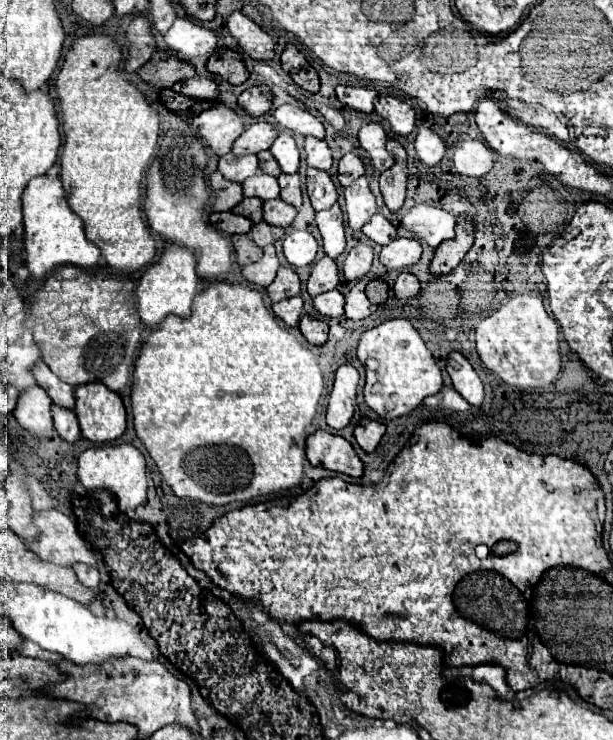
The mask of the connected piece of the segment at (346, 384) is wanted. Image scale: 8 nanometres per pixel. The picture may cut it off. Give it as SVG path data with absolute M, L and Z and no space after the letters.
M346 363L336 371L334 389L328 403L326 423L332 429L344 429L356 411L356 387L358 387L358 371Z

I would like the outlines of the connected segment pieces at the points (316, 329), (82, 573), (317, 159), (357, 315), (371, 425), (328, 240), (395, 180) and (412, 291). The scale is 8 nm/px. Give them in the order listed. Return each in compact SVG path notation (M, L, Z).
M304 315L300 319L300 331L310 345L324 345L326 339L328 339L328 323L316 321L308 315Z
M78 563L72 569L74 569L74 573L76 573L76 577L78 577L78 581L82 585L86 585L88 589L94 589L96 591L96 587L100 583L100 575L98 575L98 569L96 567L86 567L84 563Z
M306 137L306 165L308 167L316 167L322 171L328 171L332 165L332 153L328 149L328 145L324 141L318 141L314 137Z
M364 277L364 279L358 279L358 283L350 289L350 293L346 295L346 317L352 319L352 321L358 321L358 319L366 319L368 315L372 315L376 311L376 305L372 305L368 301L368 297L364 295L364 287L370 279Z
M364 419L364 421L354 429L354 437L356 437L358 445L360 445L366 453L372 453L372 451L380 445L380 439L384 437L384 431L386 431L386 425L384 425L384 423L372 421L372 419Z
M332 205L326 211L316 213L316 223L322 233L324 241L324 251L330 259L336 259L344 247L346 247L346 237L344 237L344 221L342 221L342 211L338 205Z
M394 139L388 141L386 149L396 157L396 163L380 175L380 191L384 197L386 207L396 213L406 197L406 179L408 179L408 169L406 169L406 151L402 145L398 145Z
M402 271L402 273L398 275L396 283L394 283L394 295L396 295L396 299L408 301L408 299L416 297L418 291L420 291L420 281L418 281L412 273Z

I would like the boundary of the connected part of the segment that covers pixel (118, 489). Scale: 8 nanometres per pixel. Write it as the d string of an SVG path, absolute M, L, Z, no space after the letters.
M118 445L118 447L92 447L86 449L78 457L78 479L90 495L98 491L112 493L118 503L120 511L136 509L146 501L146 463L142 453L134 445Z

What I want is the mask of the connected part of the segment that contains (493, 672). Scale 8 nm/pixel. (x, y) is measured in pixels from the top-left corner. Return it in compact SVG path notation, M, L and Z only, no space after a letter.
M478 665L478 667L474 667L474 671L472 671L472 679L474 681L484 681L484 683L488 683L494 691L496 691L496 695L498 695L498 699L506 699L506 701L512 701L516 695L510 691L510 687L506 685L506 673L504 673L504 669L500 667L500 665Z

